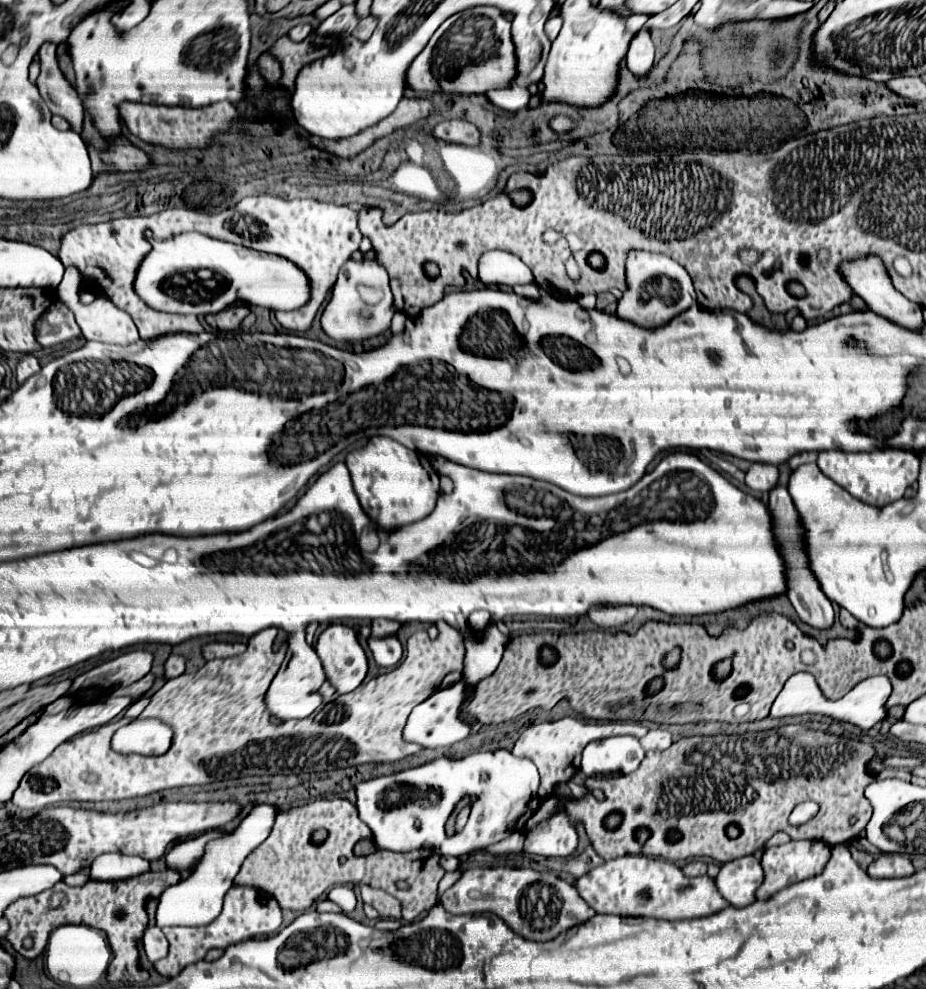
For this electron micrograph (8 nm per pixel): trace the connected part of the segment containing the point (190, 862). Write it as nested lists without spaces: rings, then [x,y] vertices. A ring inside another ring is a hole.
[[[209,831],[209,833],[203,833],[201,837],[193,837],[193,839],[185,839],[185,841],[177,843],[169,851],[169,867],[177,869],[177,871],[193,869],[201,861],[201,857],[205,853],[205,845],[223,835],[225,835],[223,831]]]

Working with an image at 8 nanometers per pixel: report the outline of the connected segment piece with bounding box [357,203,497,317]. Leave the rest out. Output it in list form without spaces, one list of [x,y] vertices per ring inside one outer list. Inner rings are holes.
[[[483,203],[457,213],[441,209],[417,211],[405,213],[393,227],[385,227],[381,221],[383,211],[379,207],[361,209],[357,217],[359,229],[363,237],[371,239],[375,259],[389,273],[395,309],[403,311],[407,317],[417,317],[417,313],[443,297],[443,289],[447,285],[465,285],[461,269],[467,269],[471,277],[477,279],[477,263],[485,253],[485,245],[489,245],[489,241],[497,241],[497,233],[489,233],[493,213],[497,213],[497,205]]]

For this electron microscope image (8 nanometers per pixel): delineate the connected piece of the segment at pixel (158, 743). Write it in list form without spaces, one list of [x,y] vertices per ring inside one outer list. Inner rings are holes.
[[[135,719],[119,727],[111,739],[111,749],[129,755],[163,755],[171,747],[171,729],[159,719]]]

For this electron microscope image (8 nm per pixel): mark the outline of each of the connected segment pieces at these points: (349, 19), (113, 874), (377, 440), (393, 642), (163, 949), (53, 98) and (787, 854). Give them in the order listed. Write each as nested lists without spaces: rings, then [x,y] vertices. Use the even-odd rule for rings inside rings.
[[[343,5],[337,13],[321,21],[315,33],[323,37],[325,35],[343,35],[343,33],[351,33],[357,27],[357,23],[359,19],[355,17],[355,5]]]
[[[103,853],[91,865],[91,879],[95,881],[113,881],[113,879],[129,879],[143,873],[143,859],[129,857],[119,853]]]
[[[383,435],[371,437],[369,443],[365,447],[361,447],[359,451],[355,449],[355,451],[347,453],[345,465],[349,469],[353,491],[357,493],[357,497],[361,501],[361,507],[365,509],[369,519],[379,529],[393,531],[395,527],[403,527],[403,525],[409,525],[409,523],[415,523],[415,521],[427,517],[435,509],[435,503],[439,499],[439,477],[429,469],[429,465],[427,465],[427,469],[423,467],[421,459],[415,451],[403,447],[401,443],[393,441],[391,437],[383,437]]]
[[[395,635],[393,637],[383,637],[383,639],[369,637],[367,643],[369,643],[369,649],[375,662],[381,667],[395,667],[402,659],[403,647]]]
[[[155,925],[155,927],[149,927],[143,935],[143,947],[145,947],[145,953],[149,957],[151,963],[163,959],[167,955],[167,939],[163,935],[163,931]]]
[[[53,43],[41,45],[41,49],[39,49],[41,75],[37,79],[37,89],[39,89],[41,97],[45,99],[47,107],[51,109],[51,113],[65,117],[67,121],[71,121],[73,129],[77,133],[81,133],[85,111],[83,111],[81,99],[79,99],[75,87],[71,87],[69,81],[59,71],[59,65],[55,59],[55,49],[57,49],[57,45],[53,45]]]
[[[789,841],[785,845],[767,849],[761,857],[765,881],[757,891],[757,899],[769,899],[777,891],[781,891],[793,883],[799,883],[799,881],[805,881],[809,877],[819,875],[825,869],[829,857],[831,857],[831,849],[829,849],[829,845],[825,845],[821,841]]]

